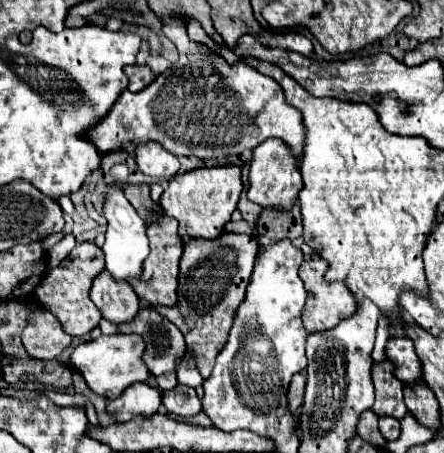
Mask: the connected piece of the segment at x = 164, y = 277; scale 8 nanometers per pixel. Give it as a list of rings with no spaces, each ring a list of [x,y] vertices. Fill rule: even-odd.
[[[158,216],[156,222],[148,224],[148,238],[150,238],[150,256],[146,258],[142,266],[142,278],[134,278],[132,286],[138,298],[148,304],[174,306],[176,288],[178,288],[178,264],[182,256],[182,240],[178,236],[178,222],[174,222],[174,218]]]

